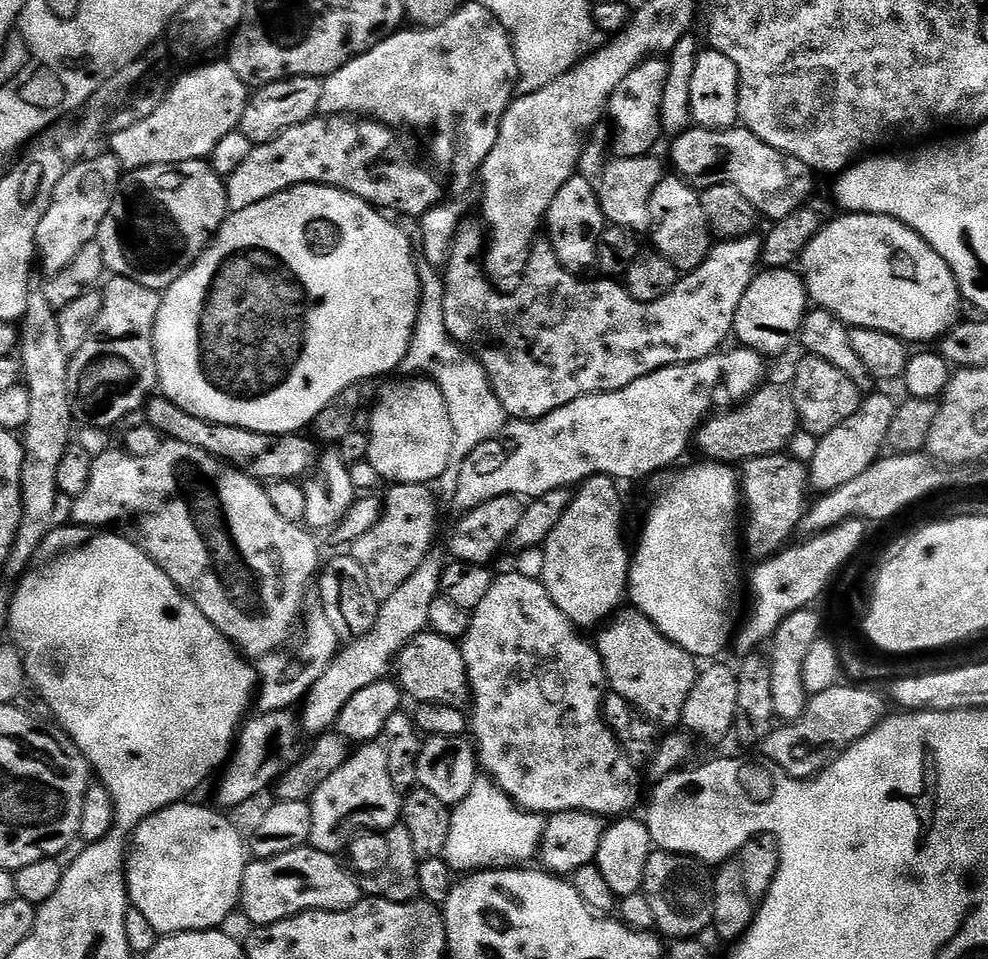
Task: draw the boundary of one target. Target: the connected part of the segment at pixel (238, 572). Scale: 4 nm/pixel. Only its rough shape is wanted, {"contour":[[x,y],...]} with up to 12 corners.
{"contour":[[165,439],[97,455],[71,523],[127,536],[248,658],[322,564],[263,483]]}

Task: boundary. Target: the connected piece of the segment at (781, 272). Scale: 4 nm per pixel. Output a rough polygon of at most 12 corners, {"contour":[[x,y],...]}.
{"contour":[[791,267],[753,275],[732,336],[780,356],[810,297]]}

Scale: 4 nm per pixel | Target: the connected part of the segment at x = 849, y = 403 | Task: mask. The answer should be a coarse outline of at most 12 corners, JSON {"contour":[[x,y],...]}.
{"contour":[[805,355],[792,401],[819,438],[859,410],[862,388],[838,366]]}

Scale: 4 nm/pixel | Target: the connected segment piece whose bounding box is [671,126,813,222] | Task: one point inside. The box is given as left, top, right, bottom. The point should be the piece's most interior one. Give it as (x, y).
(776, 184)

